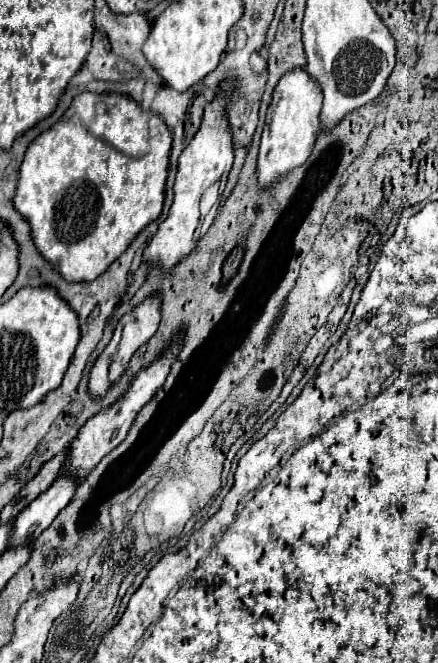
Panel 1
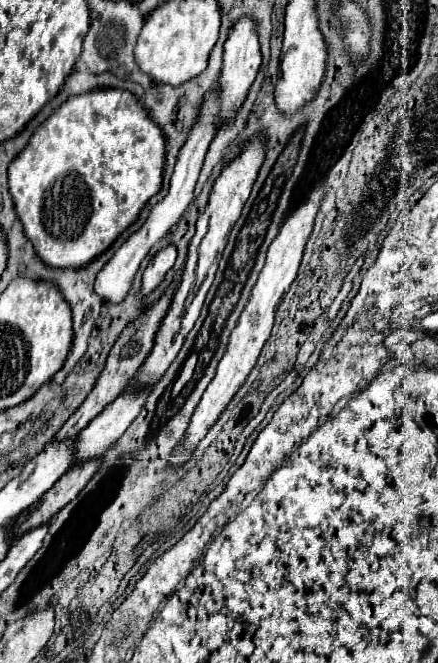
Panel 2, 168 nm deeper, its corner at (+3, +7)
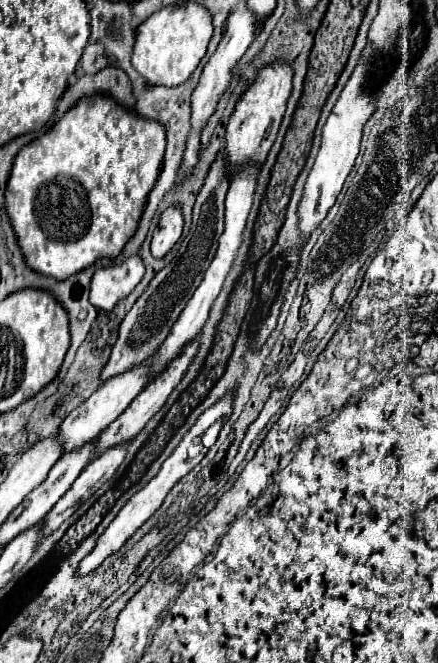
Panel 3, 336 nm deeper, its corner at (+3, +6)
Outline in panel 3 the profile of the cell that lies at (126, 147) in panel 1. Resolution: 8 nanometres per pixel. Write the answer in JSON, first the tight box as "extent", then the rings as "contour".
{"extent":[5,94,165,280],"contour":[[[107,94],[83,96],[49,132],[25,144],[13,162],[5,188],[5,208],[27,266],[39,274],[65,280],[99,258],[119,256],[139,226],[163,152],[165,130],[157,122],[145,122]]]}

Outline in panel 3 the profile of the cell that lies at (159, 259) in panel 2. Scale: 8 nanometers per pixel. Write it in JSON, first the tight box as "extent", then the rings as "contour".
{"extent":[151,206,183,258],"contour":[[[169,206],[161,218],[159,224],[153,232],[153,240],[151,240],[151,252],[155,258],[165,256],[173,244],[181,238],[181,230],[183,230],[183,212],[181,206]]]}

